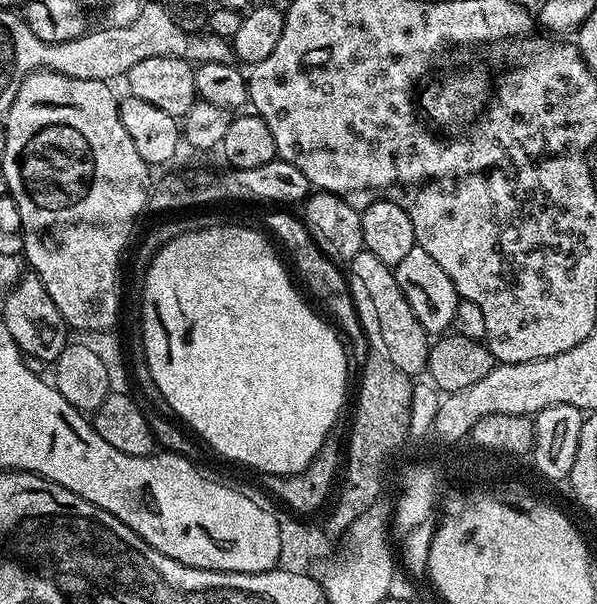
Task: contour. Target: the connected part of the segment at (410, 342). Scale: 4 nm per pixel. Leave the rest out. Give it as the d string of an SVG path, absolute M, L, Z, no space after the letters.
M365 250L360 251L350 260L351 267L351 278L355 282L356 279L360 282L360 287L364 290L369 305L372 306L372 315L376 318L377 328L375 327L375 330L379 334L380 343L387 346L391 360L410 377L423 376L428 365L430 336L426 329L422 329L418 317L414 317L414 309L410 309L410 305L398 285L395 270L389 264L378 261L378 257L374 257L374 253Z

